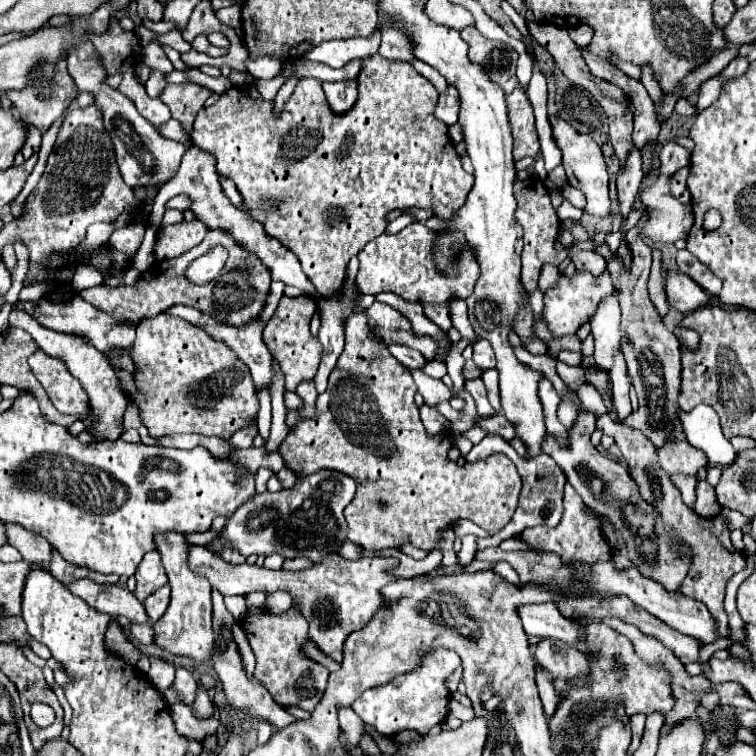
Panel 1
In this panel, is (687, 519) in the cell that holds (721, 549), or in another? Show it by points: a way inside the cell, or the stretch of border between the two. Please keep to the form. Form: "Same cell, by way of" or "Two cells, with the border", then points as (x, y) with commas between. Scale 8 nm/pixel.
Same cell, by way of (703, 536)

